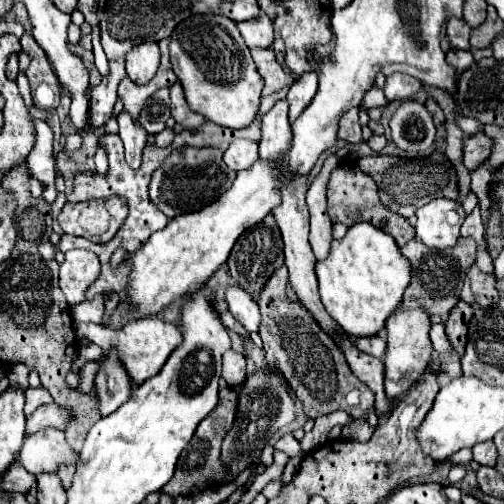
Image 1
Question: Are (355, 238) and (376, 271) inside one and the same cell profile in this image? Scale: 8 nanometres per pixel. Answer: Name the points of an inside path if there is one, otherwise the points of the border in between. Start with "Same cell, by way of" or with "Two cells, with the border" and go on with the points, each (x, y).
Same cell, by way of (368, 252)

